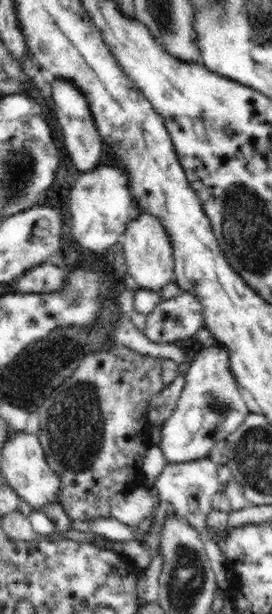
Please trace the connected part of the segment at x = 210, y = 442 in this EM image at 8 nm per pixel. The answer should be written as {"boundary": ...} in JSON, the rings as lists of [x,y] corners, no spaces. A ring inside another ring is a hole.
{"boundary":[[[217,341],[197,351],[184,376],[185,384],[178,397],[176,410],[161,425],[158,445],[167,463],[186,463],[208,457],[215,443],[224,441],[250,415],[229,368],[228,350]]]}

